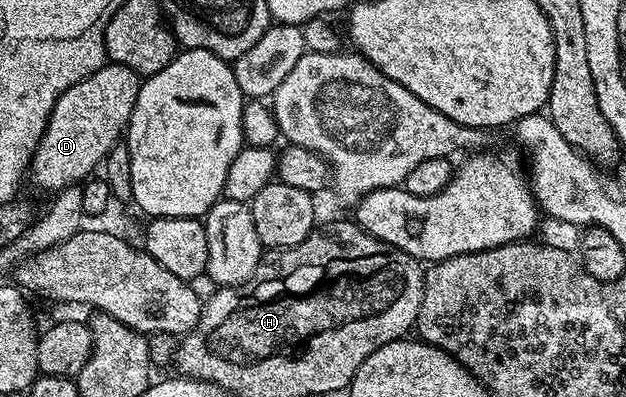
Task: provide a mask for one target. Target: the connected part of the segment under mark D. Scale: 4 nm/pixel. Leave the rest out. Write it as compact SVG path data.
M106 63L99 71L87 75L87 79L67 87L67 91L59 95L47 119L43 139L39 139L39 147L29 163L27 177L33 180L34 187L56 195L63 189L81 185L128 130L141 82L142 78L133 69Z

